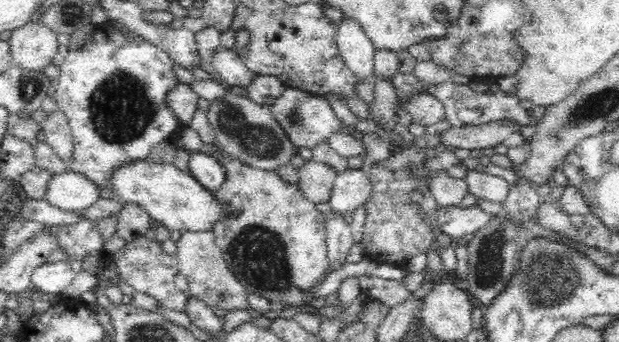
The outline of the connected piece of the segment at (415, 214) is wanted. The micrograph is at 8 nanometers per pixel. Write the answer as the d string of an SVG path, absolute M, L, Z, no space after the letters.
M447 119L436 125L425 126L423 138L414 141L410 147L399 148L384 161L370 167L367 177L370 179L372 195L366 205L363 239L361 247L372 261L388 262L406 269L408 261L416 255L422 255L432 245L433 233L424 221L424 215L418 211L418 205L412 201L412 193L422 186L418 171L424 170L428 149L441 148L440 133L452 125Z

